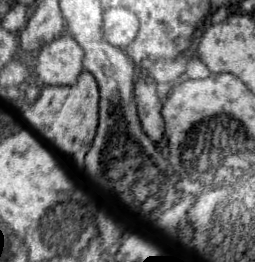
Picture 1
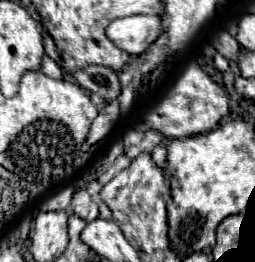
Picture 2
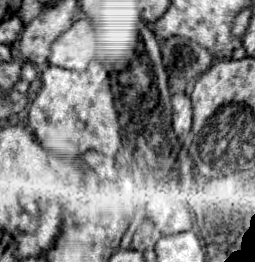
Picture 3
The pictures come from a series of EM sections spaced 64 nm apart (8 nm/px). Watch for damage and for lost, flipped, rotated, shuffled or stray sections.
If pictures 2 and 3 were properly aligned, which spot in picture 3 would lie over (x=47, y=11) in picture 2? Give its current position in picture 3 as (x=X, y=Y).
(x=231, y=7)

